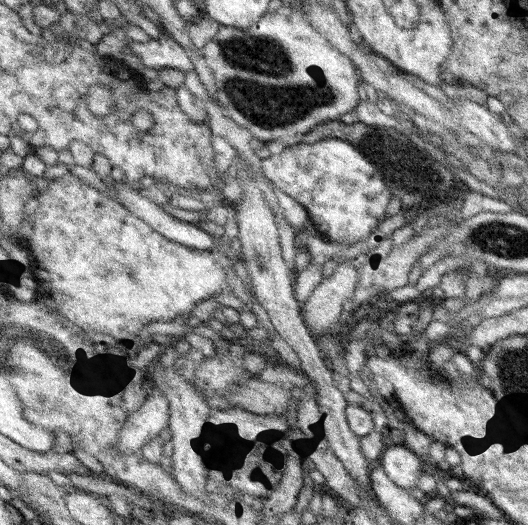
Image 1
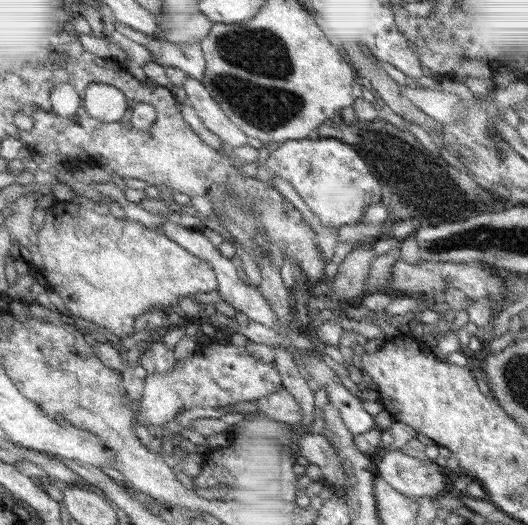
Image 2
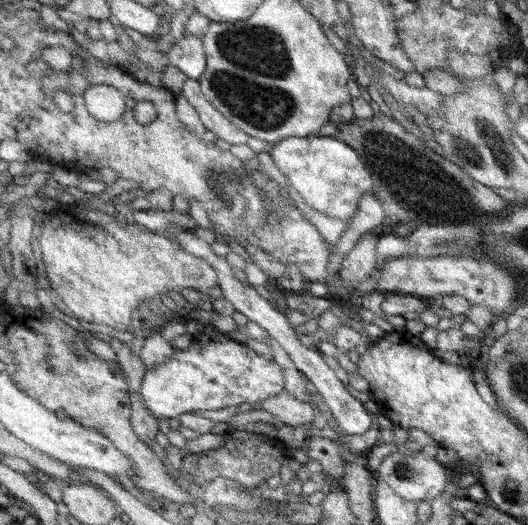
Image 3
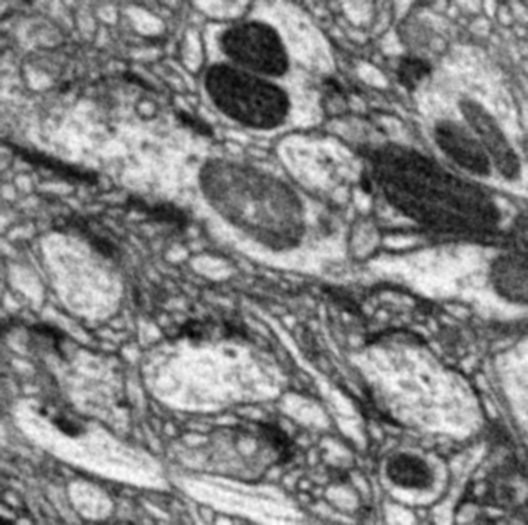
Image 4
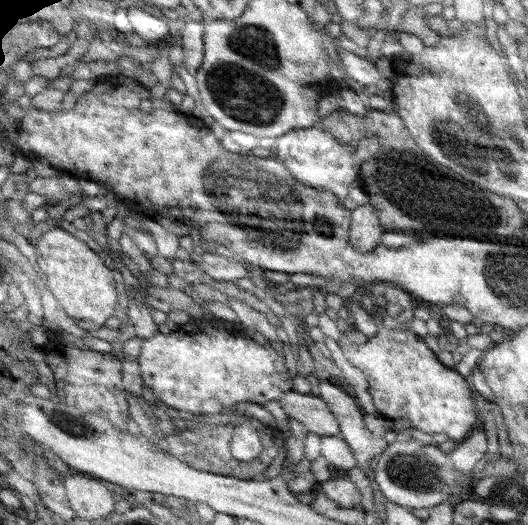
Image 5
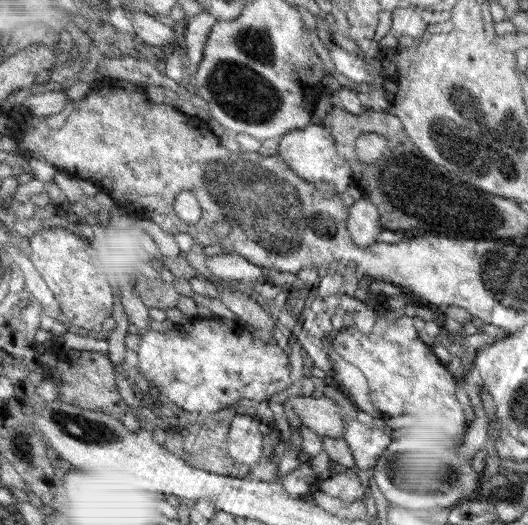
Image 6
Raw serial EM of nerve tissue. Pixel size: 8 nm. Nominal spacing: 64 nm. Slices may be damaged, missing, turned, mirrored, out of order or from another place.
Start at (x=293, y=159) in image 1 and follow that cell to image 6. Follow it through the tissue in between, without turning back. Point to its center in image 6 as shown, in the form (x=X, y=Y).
(x=312, y=152)

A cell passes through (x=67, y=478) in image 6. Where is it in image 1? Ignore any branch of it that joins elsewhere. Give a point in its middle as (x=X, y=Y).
(x=88, y=512)

